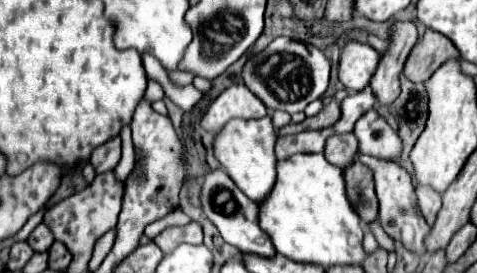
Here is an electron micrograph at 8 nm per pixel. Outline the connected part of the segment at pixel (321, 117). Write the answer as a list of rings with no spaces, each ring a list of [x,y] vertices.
[[[331,101],[329,105],[325,105],[315,117],[307,117],[303,123],[289,123],[285,127],[281,127],[277,131],[279,137],[285,137],[285,135],[297,135],[301,131],[309,131],[309,129],[325,129],[325,127],[331,127],[337,119],[339,119],[341,111],[339,111],[339,103],[337,101]]]

